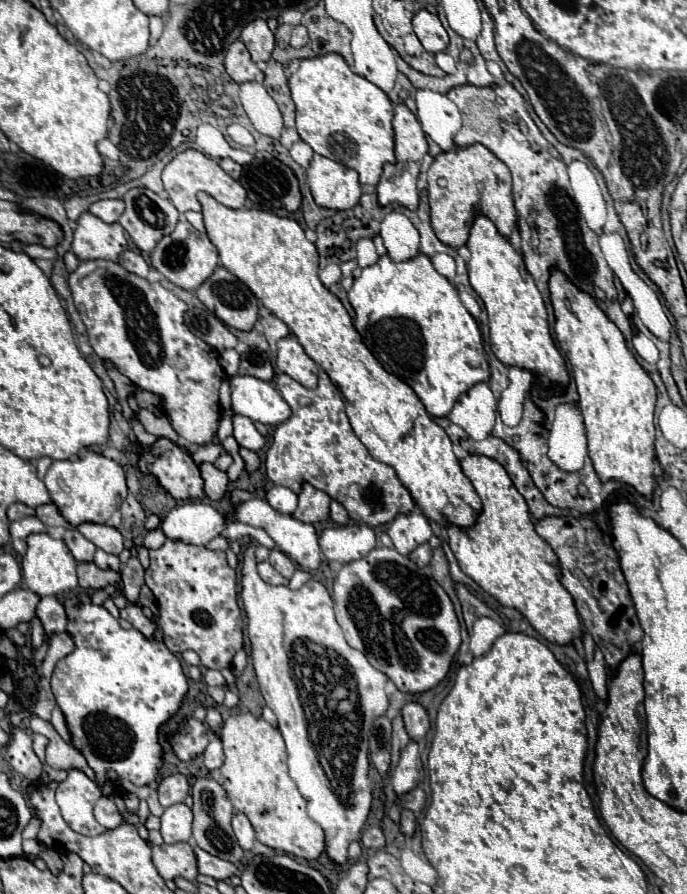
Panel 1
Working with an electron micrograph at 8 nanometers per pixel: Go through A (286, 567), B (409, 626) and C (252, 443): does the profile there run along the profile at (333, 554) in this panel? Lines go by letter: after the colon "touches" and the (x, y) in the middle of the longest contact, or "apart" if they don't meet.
A: apart
B: touches (358, 559)
C: apart

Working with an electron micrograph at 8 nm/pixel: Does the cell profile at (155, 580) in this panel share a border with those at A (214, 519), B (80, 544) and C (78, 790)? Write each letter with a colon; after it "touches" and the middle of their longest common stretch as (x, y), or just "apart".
A: touches (185, 543)
B: apart
C: touches (169, 649)

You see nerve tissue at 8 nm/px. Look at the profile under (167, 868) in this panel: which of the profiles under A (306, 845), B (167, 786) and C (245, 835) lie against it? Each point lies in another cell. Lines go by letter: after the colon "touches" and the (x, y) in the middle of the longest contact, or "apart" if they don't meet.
A: apart
B: apart
C: apart

